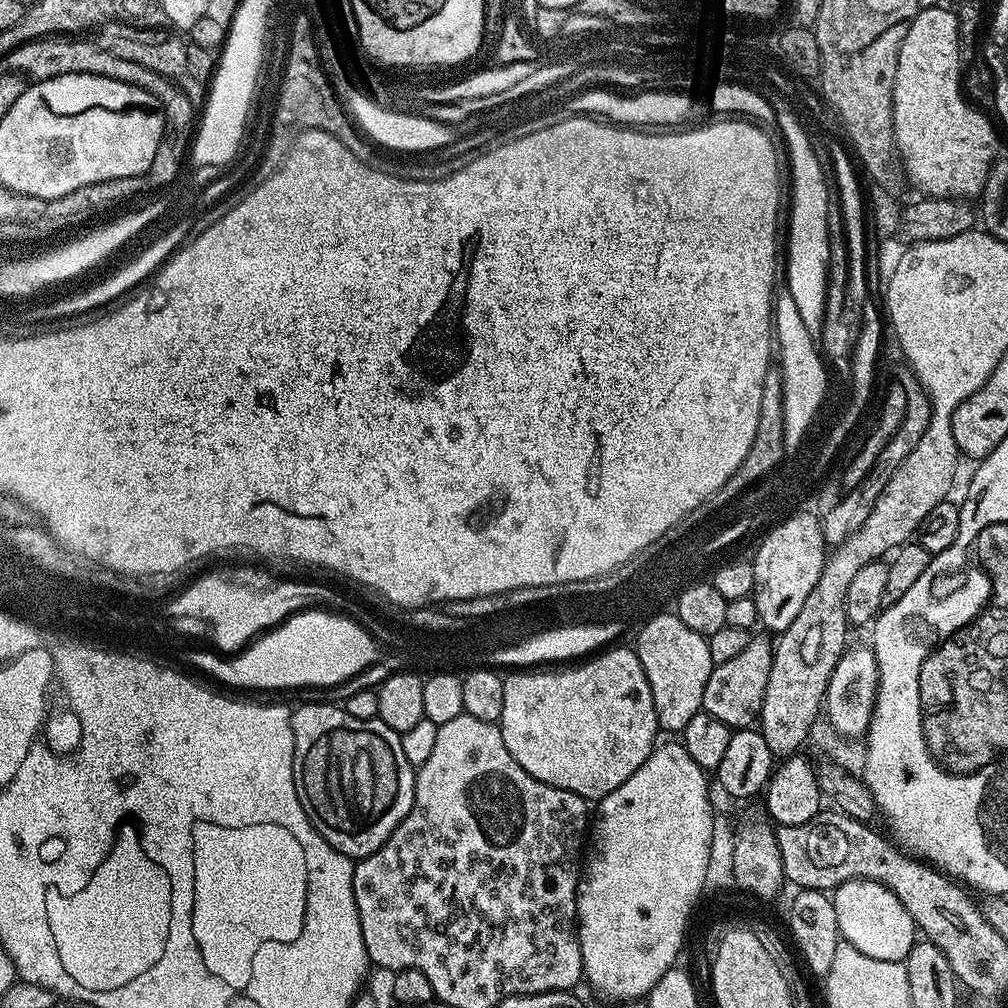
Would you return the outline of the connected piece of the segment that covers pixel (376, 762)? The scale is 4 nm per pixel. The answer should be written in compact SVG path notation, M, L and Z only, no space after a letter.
M335 703L303 704L292 708L294 730L294 786L302 802L302 810L310 822L342 854L363 858L374 854L390 838L390 834L410 814L416 789L416 773L402 754L400 733L390 730L379 718L350 718Z

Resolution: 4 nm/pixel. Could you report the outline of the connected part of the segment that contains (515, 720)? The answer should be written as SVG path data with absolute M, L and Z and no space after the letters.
M609 647L607 650L585 659L575 666L565 667L564 669L568 668L565 672L516 670L511 673L513 676L510 676L510 674L504 676L502 714L498 723L502 734L502 742L506 742L506 750L510 750L510 754L514 754L514 762L518 762L518 766L522 766L522 770L526 770L526 774L530 774L538 782L546 782L555 788L570 790L586 802L599 802L606 794L610 794L610 790L618 790L618 786L622 786L622 782L626 782L626 778L630 778L630 774L634 774L634 770L638 770L638 766L642 766L642 762L646 762L646 758L658 744L658 739L656 740L658 725L654 714L654 698L650 694L650 682L646 682L646 670L642 670L642 662L636 651L631 647L616 647Z

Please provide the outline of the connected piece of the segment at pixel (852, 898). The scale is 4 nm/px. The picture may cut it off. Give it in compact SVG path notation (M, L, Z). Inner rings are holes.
M847 880L835 889L832 905L838 918L840 935L870 958L907 961L909 947L918 940L915 922L908 919L908 912L900 905L889 888L873 880Z

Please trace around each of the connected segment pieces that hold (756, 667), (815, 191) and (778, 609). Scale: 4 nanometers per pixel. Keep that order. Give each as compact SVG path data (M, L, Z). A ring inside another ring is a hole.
M753 635L746 650L742 650L735 658L730 658L730 662L715 665L710 674L710 682L706 682L706 694L702 694L703 711L718 718L718 722L726 722L726 726L733 730L753 727L760 714L766 682L770 682L774 647L773 641L768 641L769 637L764 636Z
M812 158L814 166L796 166L798 172L790 178L792 185L792 208L788 210L789 229L786 239L788 264L785 277L790 286L790 294L813 338L819 337L825 314L826 286L829 258L829 206L828 198L832 191L818 159ZM802 168L802 172L800 172Z
M793 518L792 524L778 526L778 531L771 532L770 538L760 542L755 550L756 557L750 560L754 570L751 597L758 606L759 623L765 624L769 633L779 634L798 618L798 610L802 610L822 574L826 559L824 535L816 532L816 523L812 520Z

